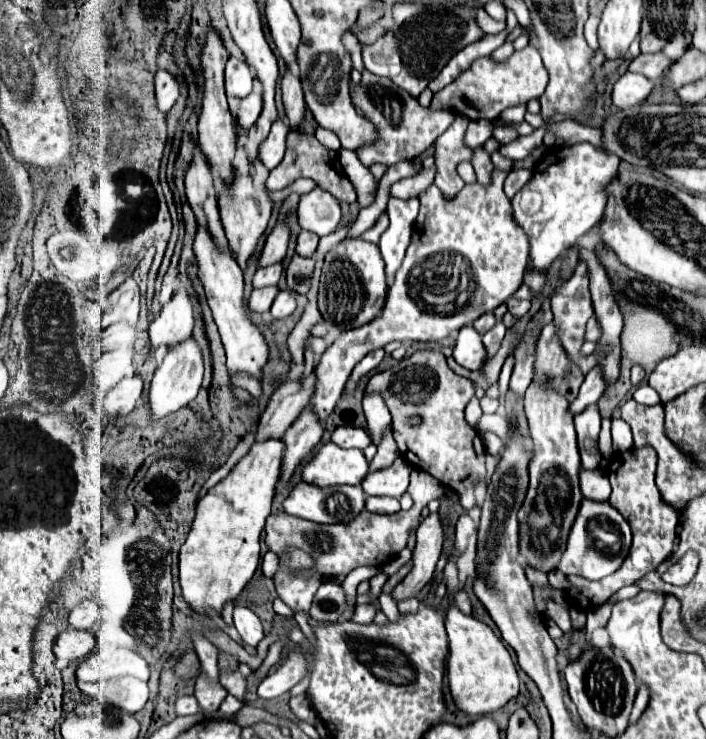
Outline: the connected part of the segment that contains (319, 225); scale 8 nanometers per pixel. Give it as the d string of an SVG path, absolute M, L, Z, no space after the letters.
M316 187L300 197L296 215L298 225L304 231L312 231L318 237L322 237L336 231L340 223L340 205L330 193Z

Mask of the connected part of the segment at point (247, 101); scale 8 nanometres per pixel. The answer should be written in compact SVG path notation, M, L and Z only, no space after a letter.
M252 91L248 97L244 97L240 101L240 107L238 107L238 113L236 113L238 125L242 129L250 129L256 123L260 111L262 111L262 93L260 91Z

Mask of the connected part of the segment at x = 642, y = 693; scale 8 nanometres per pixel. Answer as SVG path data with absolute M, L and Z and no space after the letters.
M640 685L640 689L636 691L636 701L632 705L632 713L630 713L630 723L638 721L638 717L642 715L642 711L646 709L648 705L648 689L644 685Z

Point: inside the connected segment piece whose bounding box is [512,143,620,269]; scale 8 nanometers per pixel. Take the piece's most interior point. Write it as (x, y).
(566, 197)

